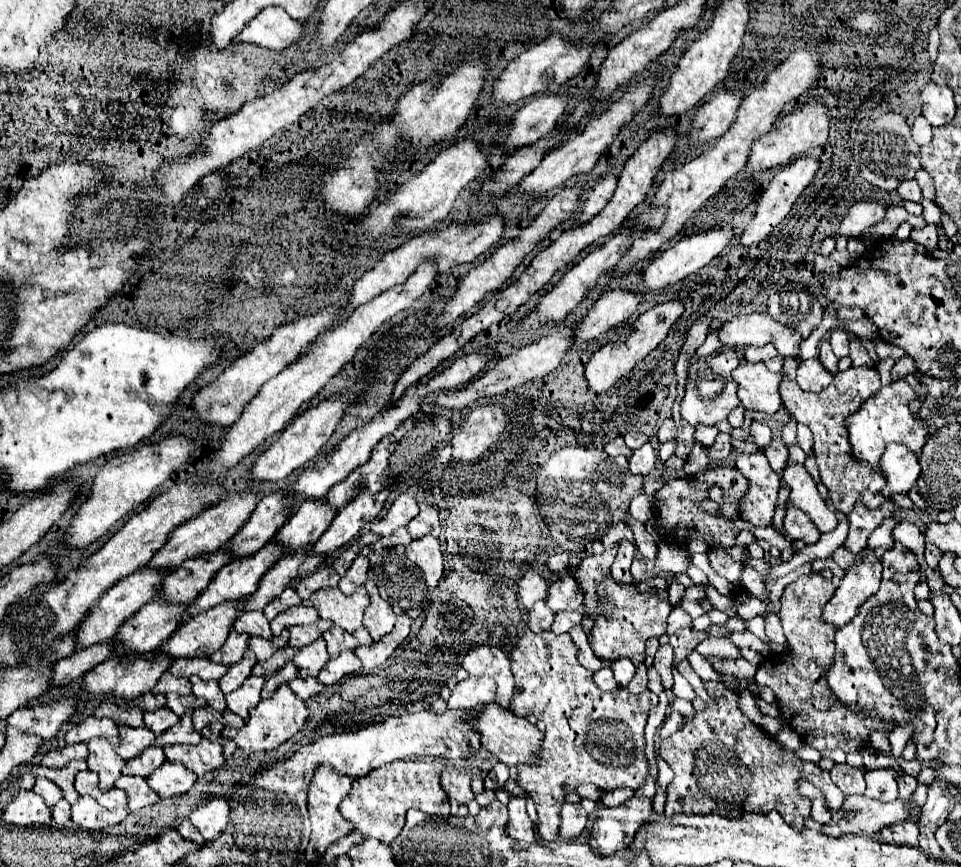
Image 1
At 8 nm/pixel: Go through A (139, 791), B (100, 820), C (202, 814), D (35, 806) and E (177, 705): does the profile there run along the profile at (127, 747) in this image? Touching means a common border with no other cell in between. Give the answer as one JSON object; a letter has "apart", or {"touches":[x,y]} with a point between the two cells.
{"A":"apart","B":"apart","C":"apart","D":"apart","E":"apart"}

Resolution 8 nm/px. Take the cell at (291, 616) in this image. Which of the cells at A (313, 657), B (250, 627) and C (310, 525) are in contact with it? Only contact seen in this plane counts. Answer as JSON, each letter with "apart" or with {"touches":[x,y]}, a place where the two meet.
{"A":"apart","B":{"touches":[271,630]},"C":"apart"}

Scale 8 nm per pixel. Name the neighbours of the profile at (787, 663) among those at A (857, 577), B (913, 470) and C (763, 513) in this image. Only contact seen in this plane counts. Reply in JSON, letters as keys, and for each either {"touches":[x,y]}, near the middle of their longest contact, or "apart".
{"A":{"touches":[822,612]},"B":"apart","C":"apart"}

